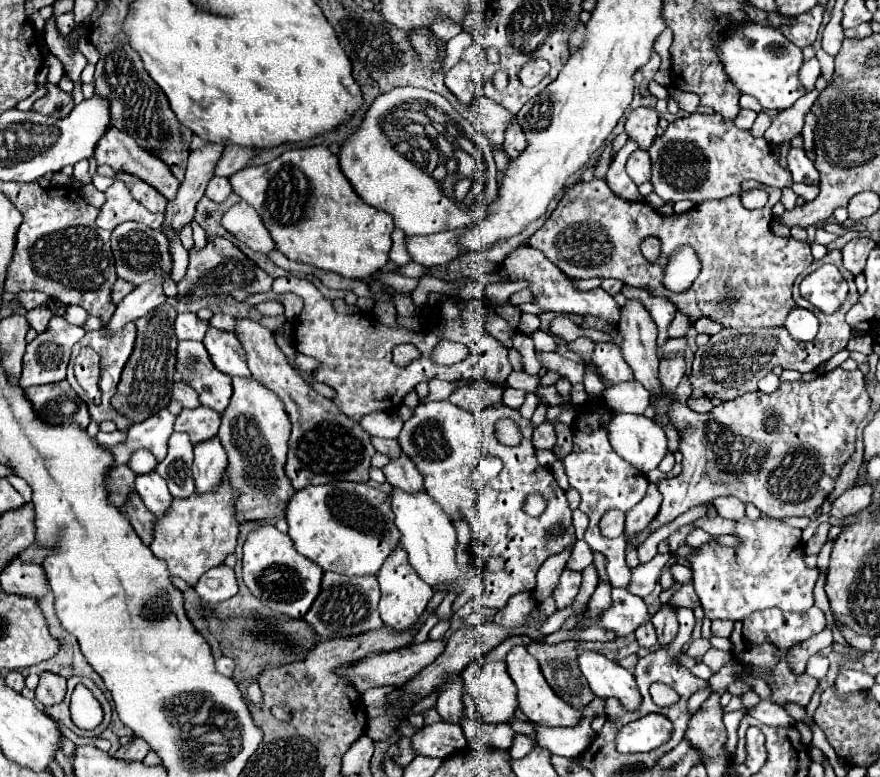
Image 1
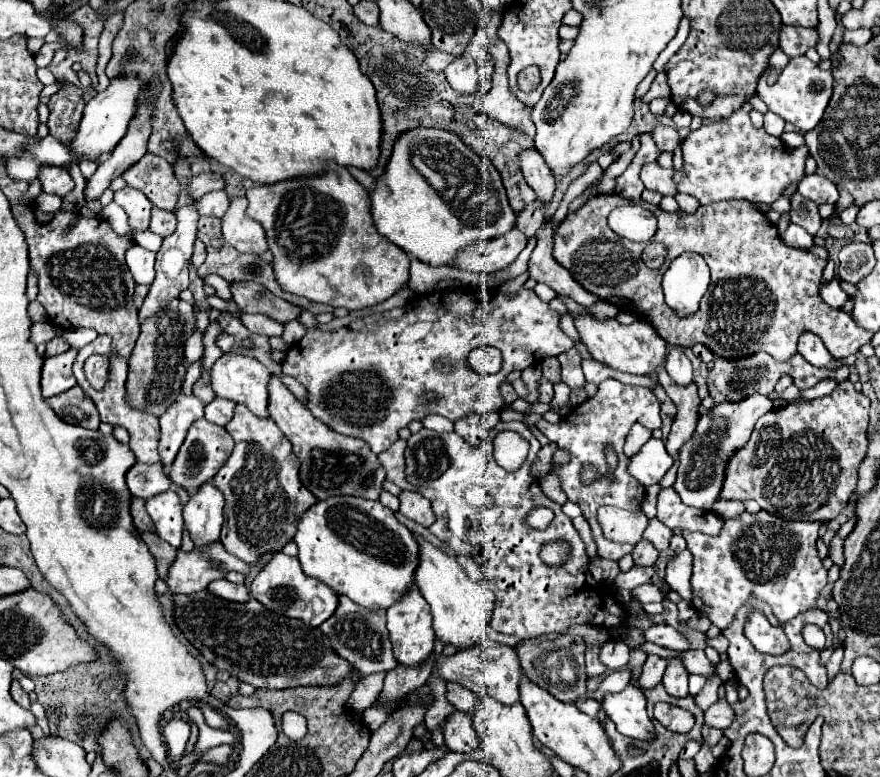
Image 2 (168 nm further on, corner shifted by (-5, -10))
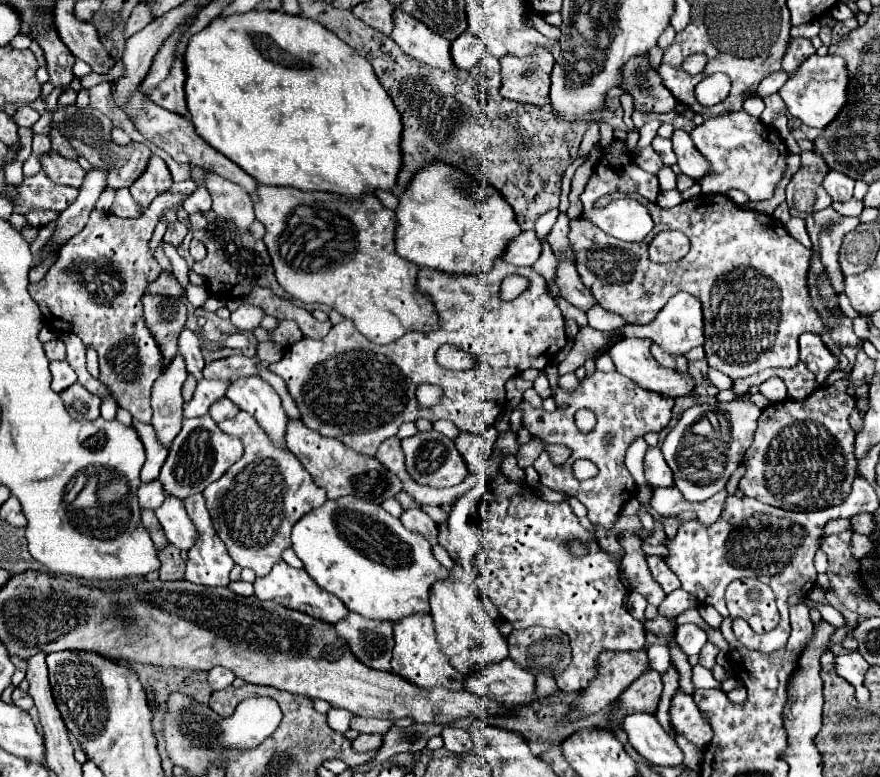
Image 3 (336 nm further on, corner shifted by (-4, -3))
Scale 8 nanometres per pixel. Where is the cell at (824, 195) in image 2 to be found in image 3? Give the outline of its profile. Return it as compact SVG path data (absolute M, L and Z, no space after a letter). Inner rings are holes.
M830 172L826 178L824 178L824 188L826 192L834 198L834 200L850 200L852 198L852 190L854 190L854 180L848 178L846 174L840 174L840 172Z

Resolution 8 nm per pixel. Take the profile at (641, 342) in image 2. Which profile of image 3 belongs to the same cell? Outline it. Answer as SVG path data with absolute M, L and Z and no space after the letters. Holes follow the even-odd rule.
M622 338L618 340L614 346L608 348L608 354L612 356L614 364L616 364L616 370L624 376L628 376L630 380L634 380L638 386L650 390L650 392L656 392L656 394L662 394L662 396L670 396L670 398L680 398L680 396L688 396L694 392L694 378L684 372L676 372L672 368L664 368L662 364L658 364L652 354L650 354L650 344L652 340L644 340L644 338Z

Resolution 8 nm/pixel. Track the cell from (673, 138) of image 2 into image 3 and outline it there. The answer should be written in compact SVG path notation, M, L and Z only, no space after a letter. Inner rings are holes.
M676 130L674 136L672 136L672 146L674 146L674 152L678 156L678 166L680 170L690 176L692 180L700 180L700 176L708 176L712 170L710 170L710 164L706 162L706 158L696 150L692 138L688 132L684 130Z

